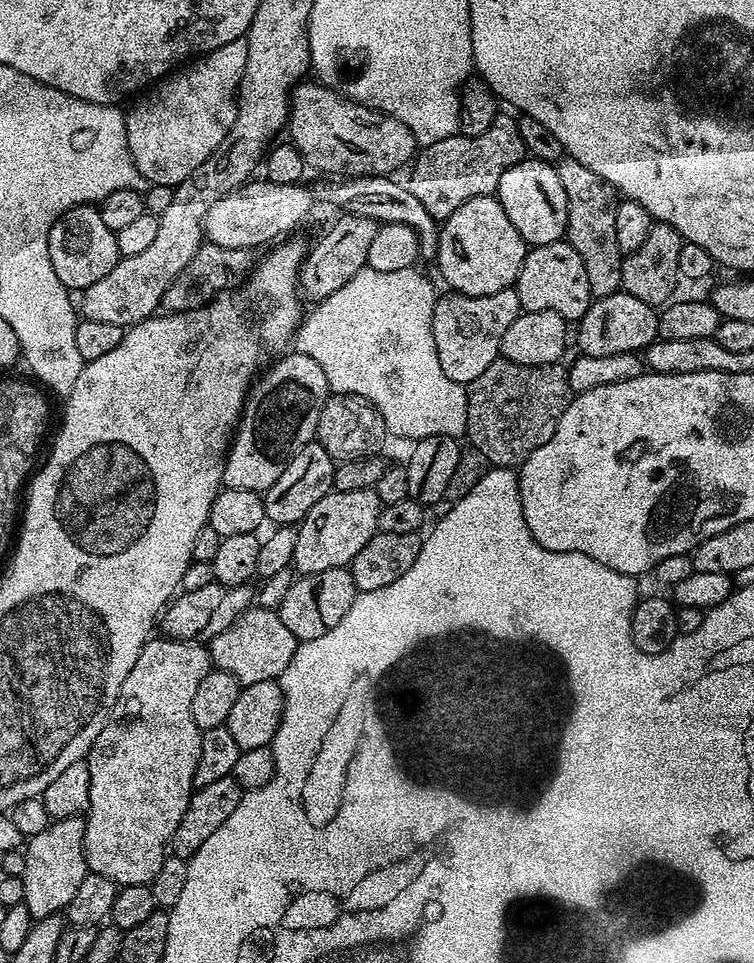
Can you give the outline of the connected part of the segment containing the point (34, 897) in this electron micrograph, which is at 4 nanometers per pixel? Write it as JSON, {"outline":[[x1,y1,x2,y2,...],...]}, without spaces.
{"outline":[[79,816,55,820,46,831,29,837,24,848,23,882,24,904,34,920,55,916,68,907,79,883,88,876,85,862,85,819]]}

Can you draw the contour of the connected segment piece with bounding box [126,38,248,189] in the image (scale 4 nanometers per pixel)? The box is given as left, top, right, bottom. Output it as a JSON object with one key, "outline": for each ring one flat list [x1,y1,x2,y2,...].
{"outline":[[241,38,226,42,226,46,218,46,218,50,213,52,197,55,191,62,177,67,171,74,163,77,147,93,149,96,145,100,140,100,132,109,127,109,128,149,134,158,134,166,138,166,149,185,161,184,167,188,175,188,177,184,190,178,190,174,194,174,194,170,198,170,198,166,202,166,202,162,206,162,206,158,210,158,214,150,218,150,222,138,226,138,230,126,234,126,236,98,240,91,240,79,246,70,247,53,247,39]]}

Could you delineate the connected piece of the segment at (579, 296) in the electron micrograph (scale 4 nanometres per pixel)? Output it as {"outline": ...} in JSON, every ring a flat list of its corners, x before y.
{"outline":[[567,239,529,247,514,287,523,311,554,310,554,314,562,314,569,322,582,319,594,299,586,278,586,266,582,266,578,250,574,250]]}

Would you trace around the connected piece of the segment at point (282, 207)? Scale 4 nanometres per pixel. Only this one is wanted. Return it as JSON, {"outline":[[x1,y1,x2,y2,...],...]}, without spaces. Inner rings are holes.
{"outline":[[265,178,255,180,241,188,235,188,233,192,214,202,210,214,204,219,207,243,256,250,259,249,259,244,268,246,292,234,287,232,294,231,311,214,312,204,314,205,314,192,311,187,304,188,303,183,276,185]]}

